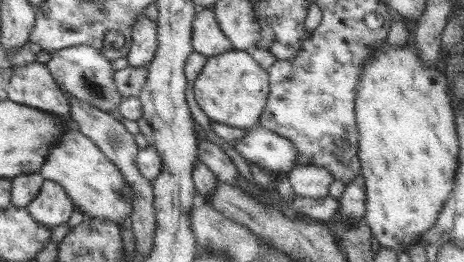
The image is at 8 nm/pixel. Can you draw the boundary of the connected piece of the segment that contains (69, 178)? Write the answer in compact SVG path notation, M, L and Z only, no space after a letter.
M74 124L67 129L61 140L51 149L41 174L64 187L73 199L75 206L88 217L106 219L116 224L124 223L126 217L134 212L133 204L137 198L135 191L122 175L121 169Z

